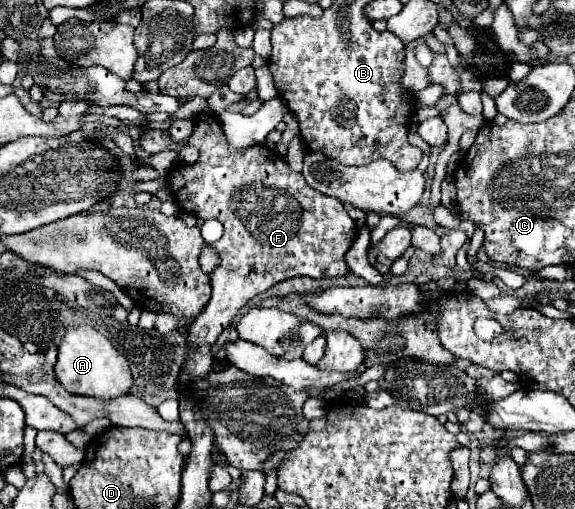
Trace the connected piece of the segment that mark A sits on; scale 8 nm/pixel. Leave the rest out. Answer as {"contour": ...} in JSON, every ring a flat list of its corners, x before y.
{"contour":[[85,324,67,328,67,334,59,346,55,374,57,374,57,380,65,386,65,390,69,390,71,394,95,396,103,400,113,400,123,394,129,394,133,386,133,376,125,356,117,352,103,334,99,334,95,328]]}

